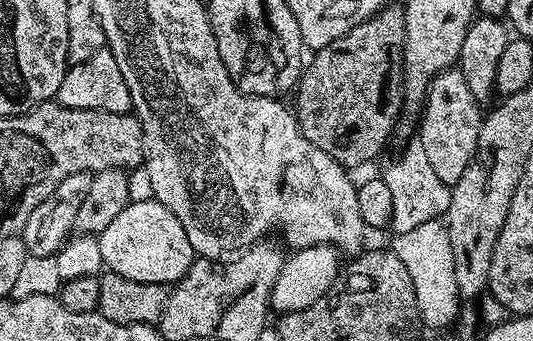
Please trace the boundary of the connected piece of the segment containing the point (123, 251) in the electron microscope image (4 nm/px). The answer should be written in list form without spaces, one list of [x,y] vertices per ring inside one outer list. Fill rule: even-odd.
[[[155,198],[141,202],[128,202],[121,213],[113,219],[105,231],[98,234],[101,243],[101,257],[104,268],[108,272],[119,274],[125,279],[131,279],[139,283],[157,283],[158,285],[170,286],[180,281],[191,270],[192,263],[197,259],[195,249],[185,235],[185,229],[181,221],[177,219],[173,211],[169,211],[164,204]]]

